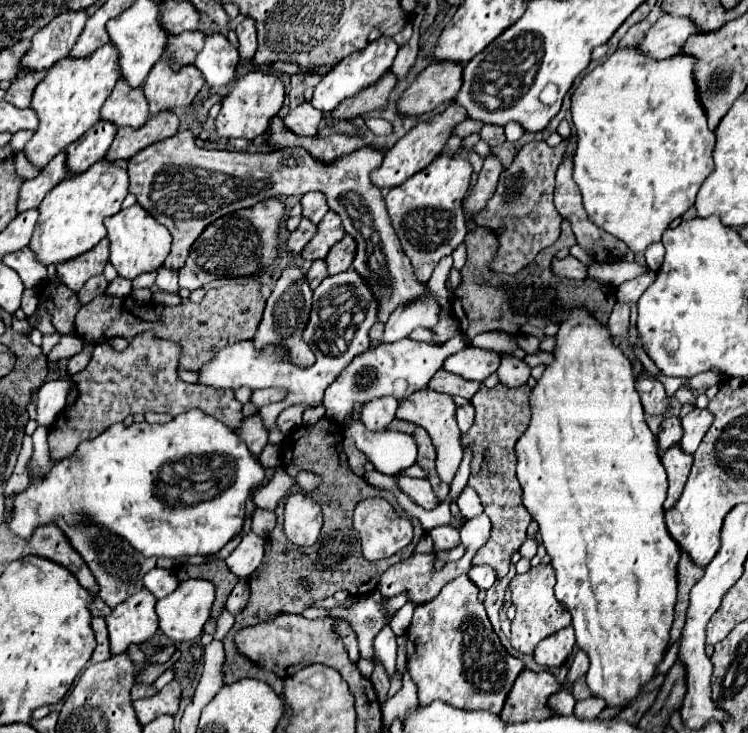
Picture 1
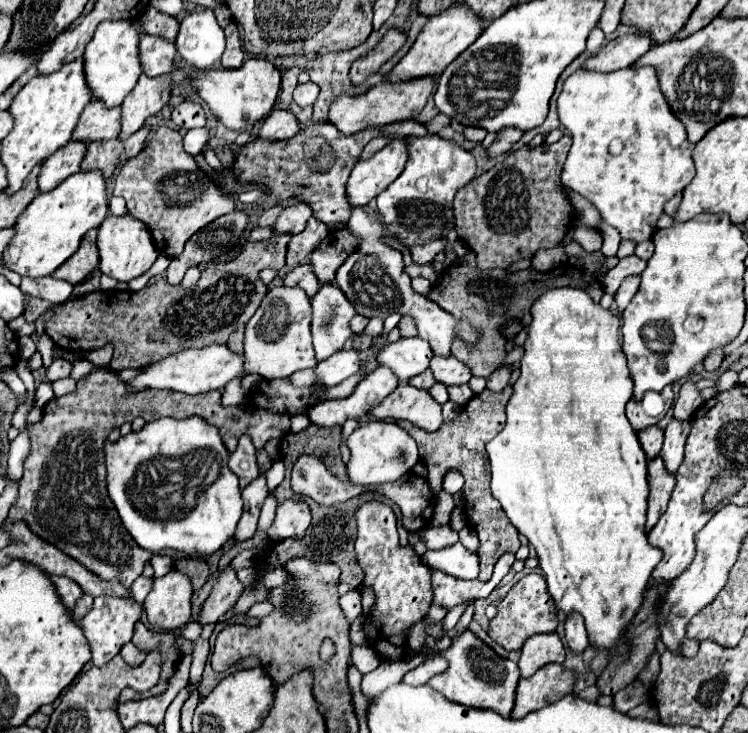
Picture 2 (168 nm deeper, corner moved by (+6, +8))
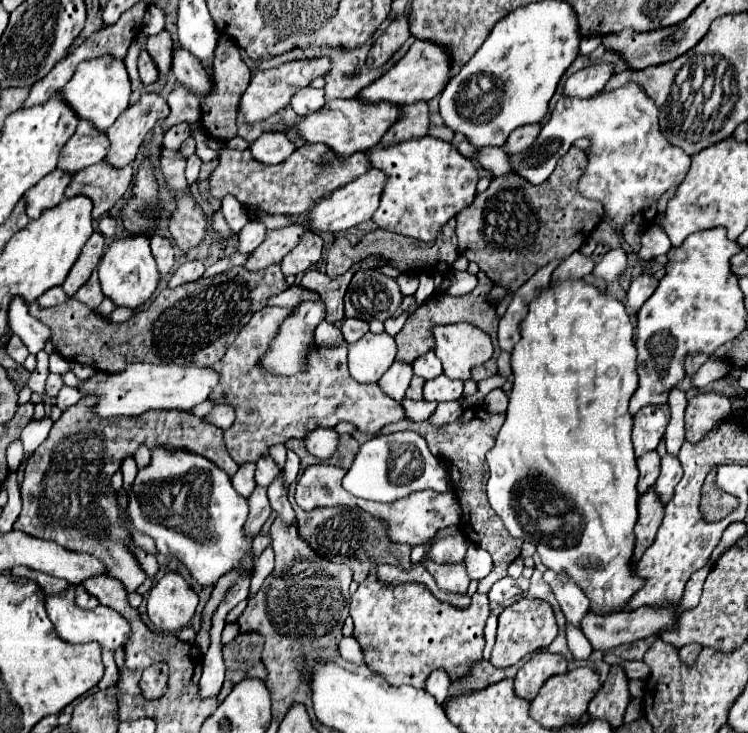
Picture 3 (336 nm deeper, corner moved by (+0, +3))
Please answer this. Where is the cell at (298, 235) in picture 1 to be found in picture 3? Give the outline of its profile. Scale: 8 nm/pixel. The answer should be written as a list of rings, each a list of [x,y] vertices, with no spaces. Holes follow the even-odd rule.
[[[280,263],[260,271],[232,267],[226,273],[198,279],[176,289],[164,289],[148,309],[136,313],[124,323],[110,323],[88,305],[70,297],[56,307],[40,307],[30,303],[30,315],[50,327],[54,349],[68,361],[78,361],[98,371],[122,373],[130,363],[192,363],[214,365],[234,343],[240,329],[250,317],[266,307],[268,299],[286,289]]]

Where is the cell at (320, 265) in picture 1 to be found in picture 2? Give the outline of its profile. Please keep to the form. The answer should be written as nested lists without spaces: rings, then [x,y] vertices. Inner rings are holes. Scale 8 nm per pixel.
[[[304,264],[304,266],[296,266],[290,274],[286,274],[284,286],[300,286],[312,298],[316,294],[316,288],[320,286],[320,282],[318,282],[316,274],[312,272],[312,266]]]

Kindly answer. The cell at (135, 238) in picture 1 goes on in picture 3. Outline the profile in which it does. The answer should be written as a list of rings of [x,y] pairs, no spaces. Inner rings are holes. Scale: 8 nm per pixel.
[[[132,235],[110,241],[102,255],[98,275],[102,293],[114,299],[118,307],[140,307],[146,299],[150,299],[158,285],[158,269],[150,251],[150,239],[146,235]]]

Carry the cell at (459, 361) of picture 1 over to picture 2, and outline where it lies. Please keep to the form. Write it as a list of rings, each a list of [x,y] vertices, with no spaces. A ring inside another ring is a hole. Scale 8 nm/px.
[[[434,356],[430,362],[430,370],[436,378],[436,382],[444,384],[444,386],[456,386],[456,384],[468,384],[468,380],[472,378],[470,368],[466,364],[462,364],[460,360],[456,360],[454,356]]]

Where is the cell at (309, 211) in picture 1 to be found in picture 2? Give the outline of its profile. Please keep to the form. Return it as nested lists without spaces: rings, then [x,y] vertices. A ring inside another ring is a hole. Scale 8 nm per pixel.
[[[294,202],[290,206],[286,206],[276,222],[272,224],[272,234],[300,234],[306,228],[308,218],[312,216],[312,210],[308,208],[308,204],[304,202]]]

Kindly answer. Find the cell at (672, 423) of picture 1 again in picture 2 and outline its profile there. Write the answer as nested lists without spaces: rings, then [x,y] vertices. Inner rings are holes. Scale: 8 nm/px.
[[[652,426],[652,428],[646,428],[638,434],[638,440],[640,440],[640,446],[646,454],[648,460],[654,460],[658,454],[660,454],[660,448],[662,448],[662,440],[664,440],[664,432],[658,428],[658,426]]]

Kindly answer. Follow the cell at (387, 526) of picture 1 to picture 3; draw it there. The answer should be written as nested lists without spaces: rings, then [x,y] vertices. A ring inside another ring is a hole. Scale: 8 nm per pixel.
[[[372,565],[370,575],[356,589],[350,601],[354,619],[354,637],[362,643],[366,665],[382,675],[388,685],[412,685],[424,689],[426,677],[434,669],[446,669],[452,679],[466,673],[468,663],[482,657],[484,625],[490,615],[488,597],[474,593],[468,609],[456,609],[438,601],[422,583],[388,585],[378,579],[378,565]]]

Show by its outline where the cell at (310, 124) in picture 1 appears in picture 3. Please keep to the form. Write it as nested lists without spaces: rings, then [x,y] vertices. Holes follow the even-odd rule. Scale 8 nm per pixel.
[[[266,131],[262,133],[250,147],[254,159],[266,163],[266,165],[274,165],[278,161],[284,161],[286,157],[292,155],[294,151],[294,143],[288,139],[286,133],[278,133],[278,131]]]

